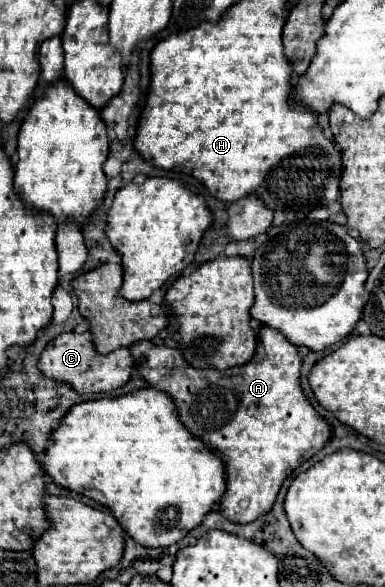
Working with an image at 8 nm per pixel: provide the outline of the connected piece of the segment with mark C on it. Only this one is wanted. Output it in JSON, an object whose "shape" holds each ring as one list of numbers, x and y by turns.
{"shape":[[61,333,53,341,47,343,45,351,39,357,39,371,55,381,63,381,71,385,79,395,95,395,95,393,109,393,123,387,129,381,133,359,129,349,117,349,109,355,99,355,93,347,91,333]]}

